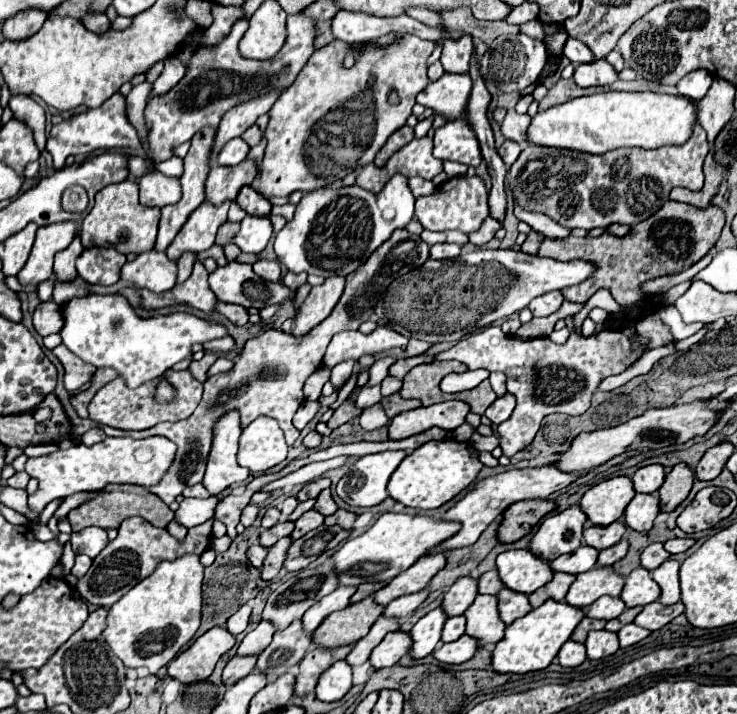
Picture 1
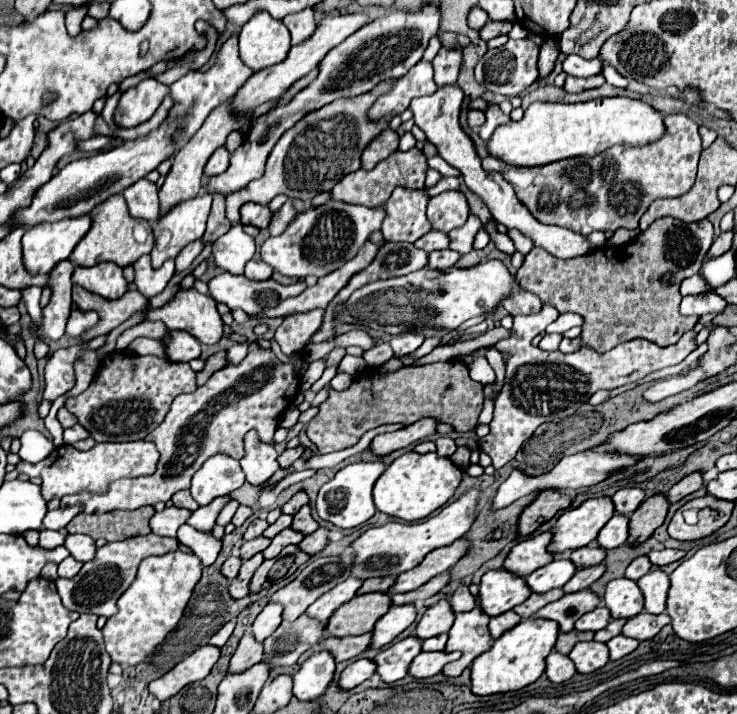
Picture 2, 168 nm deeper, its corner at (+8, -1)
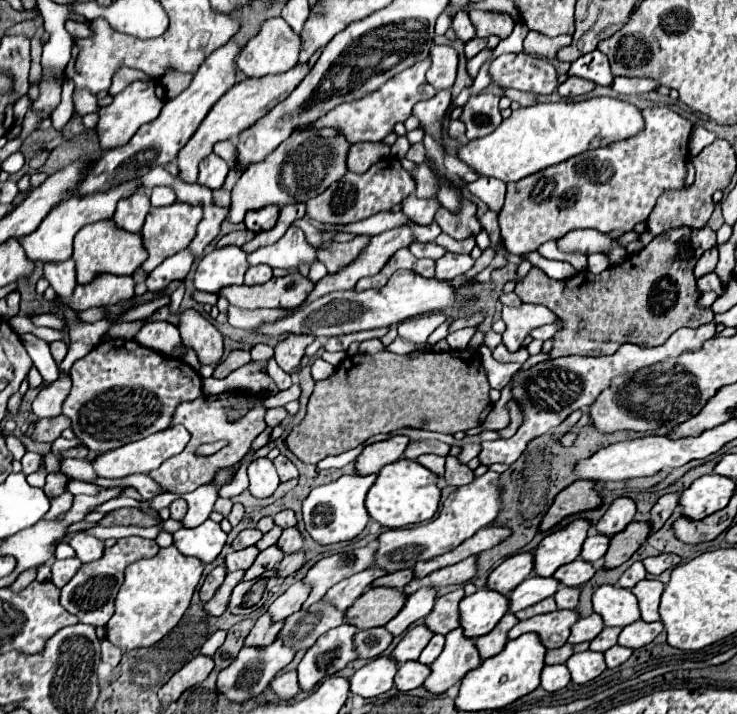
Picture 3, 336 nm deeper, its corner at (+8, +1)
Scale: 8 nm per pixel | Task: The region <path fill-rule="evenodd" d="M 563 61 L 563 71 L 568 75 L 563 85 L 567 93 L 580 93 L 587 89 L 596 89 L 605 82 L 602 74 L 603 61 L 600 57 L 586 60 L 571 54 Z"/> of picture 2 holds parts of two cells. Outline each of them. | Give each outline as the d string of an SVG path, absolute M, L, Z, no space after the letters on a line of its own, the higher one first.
M571 54L565 57L563 61L563 71L566 72L568 76L588 78L593 75L602 74L603 61L600 57L595 57L594 59L586 60L579 57L579 55Z
M593 75L588 78L579 78L567 76L566 81L563 85L564 91L567 93L580 93L582 91L586 91L587 89L596 89L601 87L605 82L603 75Z

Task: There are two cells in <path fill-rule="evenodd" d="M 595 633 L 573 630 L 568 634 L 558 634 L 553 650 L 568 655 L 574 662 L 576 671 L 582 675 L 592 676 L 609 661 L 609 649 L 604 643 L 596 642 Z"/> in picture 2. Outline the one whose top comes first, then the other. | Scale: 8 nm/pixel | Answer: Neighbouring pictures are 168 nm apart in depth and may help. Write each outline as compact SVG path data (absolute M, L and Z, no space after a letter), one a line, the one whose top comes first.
M573 630L568 634L558 634L556 644L554 644L553 650L562 655L569 655L572 648L576 646L576 643L583 641L591 641L595 638L595 633L591 631L579 632Z
M583 641L576 643L568 657L574 662L576 671L582 675L592 676L609 661L609 649L604 643Z

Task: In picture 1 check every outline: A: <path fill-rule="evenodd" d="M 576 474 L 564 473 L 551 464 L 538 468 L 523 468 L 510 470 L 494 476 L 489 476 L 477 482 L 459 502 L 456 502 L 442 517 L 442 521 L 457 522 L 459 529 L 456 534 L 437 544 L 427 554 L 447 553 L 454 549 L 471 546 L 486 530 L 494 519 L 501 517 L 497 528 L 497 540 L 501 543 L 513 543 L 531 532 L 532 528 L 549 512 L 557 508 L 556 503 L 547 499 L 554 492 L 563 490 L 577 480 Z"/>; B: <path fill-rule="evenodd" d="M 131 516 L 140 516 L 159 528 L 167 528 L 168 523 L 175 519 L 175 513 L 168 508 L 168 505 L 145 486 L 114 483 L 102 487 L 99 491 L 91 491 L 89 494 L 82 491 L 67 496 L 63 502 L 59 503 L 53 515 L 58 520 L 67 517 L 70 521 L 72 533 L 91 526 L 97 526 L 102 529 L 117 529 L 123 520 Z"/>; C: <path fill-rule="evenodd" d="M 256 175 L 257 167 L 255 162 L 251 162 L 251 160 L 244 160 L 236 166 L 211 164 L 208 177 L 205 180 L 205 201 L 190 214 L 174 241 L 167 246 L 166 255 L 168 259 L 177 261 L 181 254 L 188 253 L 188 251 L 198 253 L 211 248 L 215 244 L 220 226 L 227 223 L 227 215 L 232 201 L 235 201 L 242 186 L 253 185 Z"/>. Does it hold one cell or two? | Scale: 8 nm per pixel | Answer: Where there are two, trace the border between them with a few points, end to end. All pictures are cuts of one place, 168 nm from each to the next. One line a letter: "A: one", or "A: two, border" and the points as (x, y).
A: two, border (546, 499), (522, 499), (515, 501), (500, 514), (501, 516)
B: two, border (89, 493), (89, 496), (77, 504), (67, 516)
C: two, border (231, 201), (226, 200), (220, 204), (205, 202)

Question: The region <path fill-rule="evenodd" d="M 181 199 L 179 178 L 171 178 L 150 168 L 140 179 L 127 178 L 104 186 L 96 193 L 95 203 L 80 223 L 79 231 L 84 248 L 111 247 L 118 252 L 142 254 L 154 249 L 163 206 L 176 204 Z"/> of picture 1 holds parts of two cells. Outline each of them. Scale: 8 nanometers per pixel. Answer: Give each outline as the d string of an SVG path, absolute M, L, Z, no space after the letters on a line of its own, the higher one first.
M150 168L137 180L139 186L139 199L141 204L158 207L176 204L181 199L181 184L179 178L171 178Z
M127 178L96 193L95 203L81 221L78 233L84 248L111 247L125 255L139 255L154 249L160 218L161 209L141 204L138 182Z

